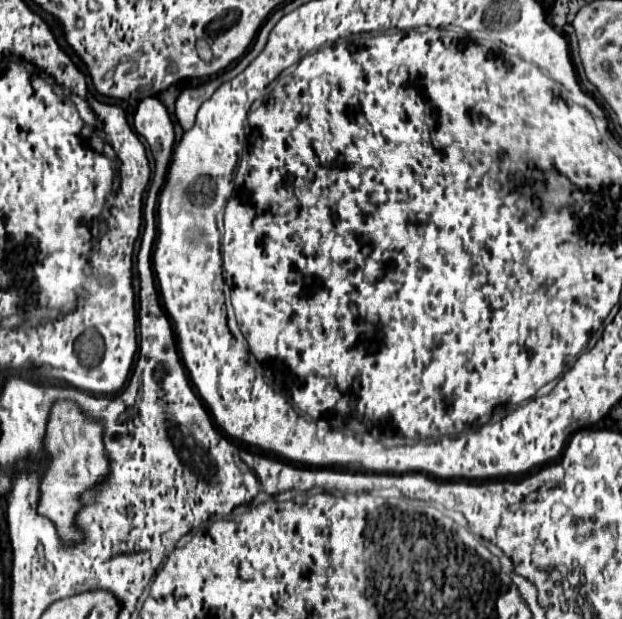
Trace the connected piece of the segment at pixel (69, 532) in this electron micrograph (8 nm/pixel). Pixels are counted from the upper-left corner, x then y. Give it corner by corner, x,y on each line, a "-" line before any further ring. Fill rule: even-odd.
57,402
55,410
51,410
51,424
47,424
47,450
51,454
51,466
41,482
39,514
55,522
65,542
79,542
81,534
73,528
73,518
81,506
79,496
83,490
107,476
107,456
103,448
101,426
85,418
73,402

